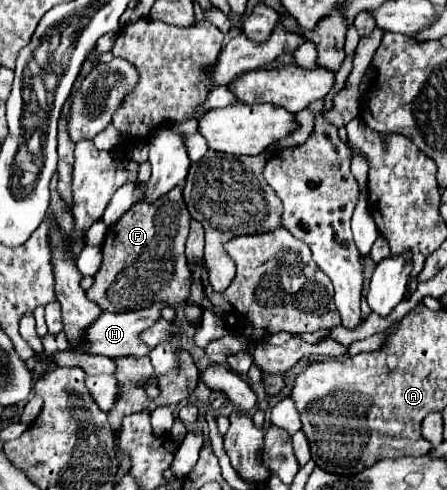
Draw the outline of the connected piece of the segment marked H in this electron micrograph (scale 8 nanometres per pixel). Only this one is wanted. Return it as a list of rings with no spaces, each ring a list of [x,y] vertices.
[[[154,303],[154,307],[146,307],[142,311],[124,311],[124,313],[102,313],[94,325],[88,327],[86,333],[86,351],[106,357],[124,357],[124,355],[148,355],[152,351],[150,345],[142,343],[140,335],[146,327],[152,327],[162,315],[162,303]]]

